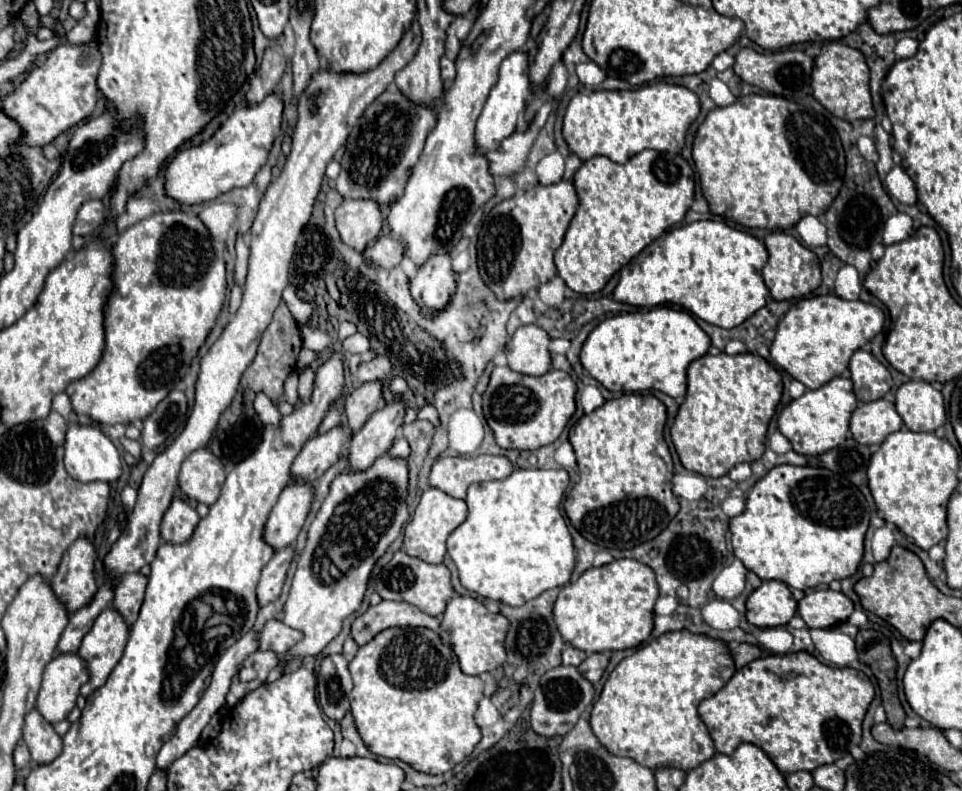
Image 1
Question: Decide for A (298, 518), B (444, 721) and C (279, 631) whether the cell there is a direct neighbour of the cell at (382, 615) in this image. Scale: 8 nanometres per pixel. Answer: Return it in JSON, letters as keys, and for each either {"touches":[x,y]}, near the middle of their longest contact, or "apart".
{"A":"apart","B":{"touches":[398,626]},"C":"apart"}

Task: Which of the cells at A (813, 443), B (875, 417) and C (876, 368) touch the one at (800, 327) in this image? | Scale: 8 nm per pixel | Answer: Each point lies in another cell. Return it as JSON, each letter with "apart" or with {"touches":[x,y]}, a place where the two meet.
{"A":{"touches":[826,383]},"B":"apart","C":{"touches":[851,358]}}

